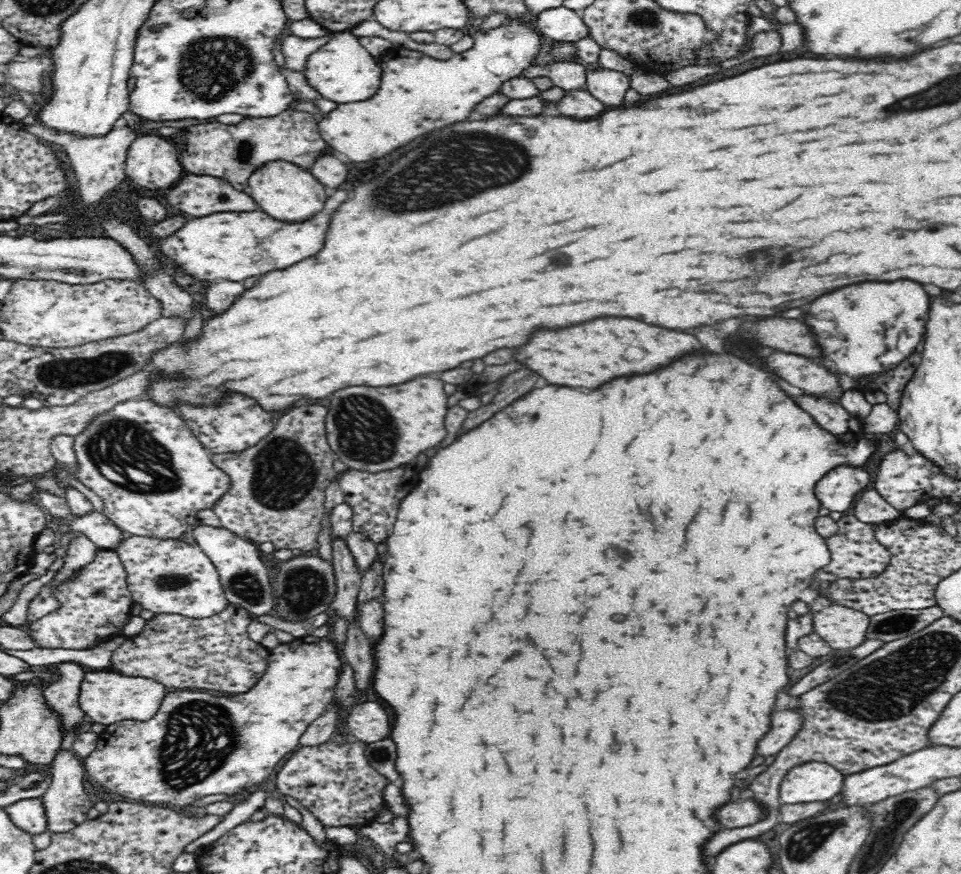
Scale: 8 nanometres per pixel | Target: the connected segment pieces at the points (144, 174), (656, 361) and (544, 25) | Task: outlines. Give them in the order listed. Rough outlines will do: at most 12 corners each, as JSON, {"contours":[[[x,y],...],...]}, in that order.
{"contours":[[[140,135],[125,176],[145,190],[168,190],[184,169],[170,140]],[[632,318],[536,330],[514,360],[598,388],[700,342]],[[564,5],[540,12],[546,38],[572,43],[588,37],[580,13]]]}

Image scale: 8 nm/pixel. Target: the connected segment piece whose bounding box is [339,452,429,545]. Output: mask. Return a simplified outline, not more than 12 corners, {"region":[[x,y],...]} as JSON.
{"region":[[427,468],[349,469],[339,486],[353,531],[387,542],[402,499]]}

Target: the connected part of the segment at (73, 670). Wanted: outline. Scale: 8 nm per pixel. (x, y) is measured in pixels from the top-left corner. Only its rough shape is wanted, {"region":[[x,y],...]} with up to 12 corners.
{"region":[[58,664],[60,677],[43,691],[59,717],[60,730],[88,722],[79,698],[86,672],[80,664]]}

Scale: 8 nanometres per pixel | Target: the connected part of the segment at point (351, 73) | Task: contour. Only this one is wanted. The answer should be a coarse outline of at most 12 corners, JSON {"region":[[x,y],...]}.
{"region":[[351,30],[307,58],[320,96],[368,100],[382,69]]}

